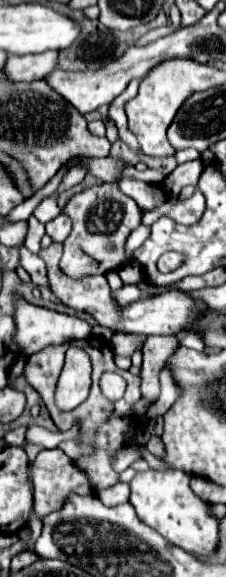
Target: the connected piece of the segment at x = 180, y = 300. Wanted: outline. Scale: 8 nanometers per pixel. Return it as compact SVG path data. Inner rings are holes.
M52 243L48 248L42 249L38 254L46 263L49 288L68 307L76 311L90 313L100 325L110 327L112 331L122 333L140 333L140 335L174 335L180 337L186 333L186 325L194 325L194 317L202 317L202 313L208 311L208 305L202 299L194 299L186 295L184 291L168 291L156 297L140 299L124 309L116 307L110 297L110 287L106 283L104 275L90 275L84 279L70 279L60 269L60 257L62 257L62 243Z

